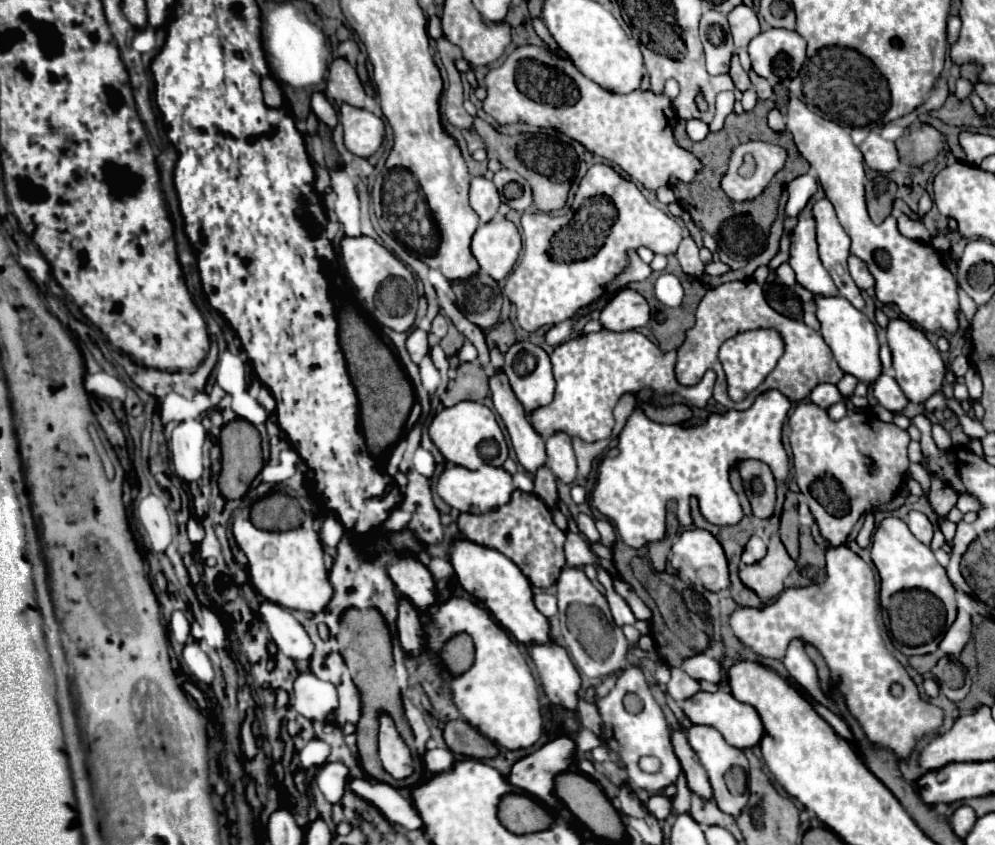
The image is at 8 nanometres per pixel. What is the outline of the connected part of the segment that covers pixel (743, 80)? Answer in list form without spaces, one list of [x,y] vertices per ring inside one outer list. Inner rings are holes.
[[[734,53],[732,55],[732,61],[730,61],[730,77],[732,77],[732,81],[734,81],[734,85],[736,85],[736,89],[740,89],[740,91],[746,91],[746,89],[750,89],[752,87],[752,83],[750,83],[750,79],[748,79],[748,73],[742,69],[742,65],[740,65],[740,59],[738,59],[738,53]]]

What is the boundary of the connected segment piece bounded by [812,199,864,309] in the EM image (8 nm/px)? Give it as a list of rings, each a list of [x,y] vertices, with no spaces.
[[[820,199],[814,203],[814,219],[816,219],[816,235],[818,235],[818,247],[820,247],[820,259],[830,273],[838,293],[846,297],[856,309],[864,307],[862,291],[858,291],[858,285],[854,279],[850,279],[848,273],[848,255],[850,255],[850,237],[840,225],[834,207],[828,199]]]

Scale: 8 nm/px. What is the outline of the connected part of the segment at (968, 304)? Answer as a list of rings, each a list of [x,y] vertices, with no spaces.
[[[958,289],[958,295],[960,295],[960,309],[962,309],[962,313],[964,313],[964,317],[968,319],[968,325],[970,325],[970,319],[974,317],[974,307],[976,307],[976,303],[974,303],[962,289]]]

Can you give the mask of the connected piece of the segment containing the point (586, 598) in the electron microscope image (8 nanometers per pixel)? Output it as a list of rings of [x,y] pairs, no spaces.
[[[564,567],[558,577],[558,608],[561,613],[560,620],[563,627],[566,627],[566,614],[570,605],[588,605],[598,609],[606,621],[614,626],[606,597],[600,595],[600,591],[590,583],[590,579],[584,575],[580,567]]]

